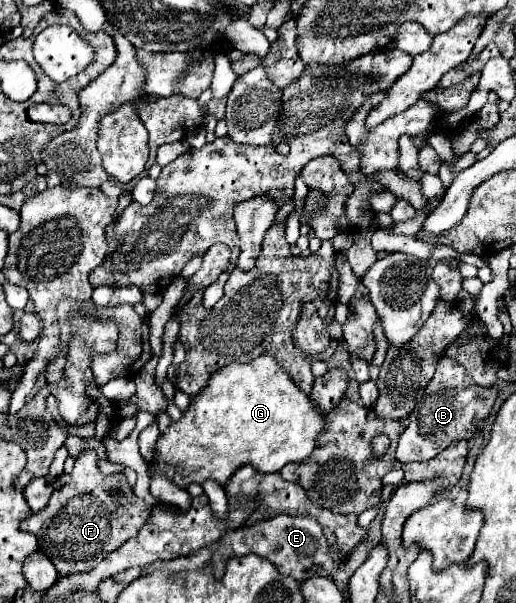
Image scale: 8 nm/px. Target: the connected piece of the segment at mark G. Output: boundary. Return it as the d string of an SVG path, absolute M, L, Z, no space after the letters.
M262 353L248 365L232 363L212 373L208 387L192 399L182 419L172 423L158 439L154 447L154 469L170 477L178 487L186 487L188 483L202 483L206 479L224 485L232 471L244 463L256 465L256 471L260 473L274 473L288 463L304 461L314 451L316 439L324 433L324 427L326 415L318 411L312 397L300 391L300 387L270 353Z

